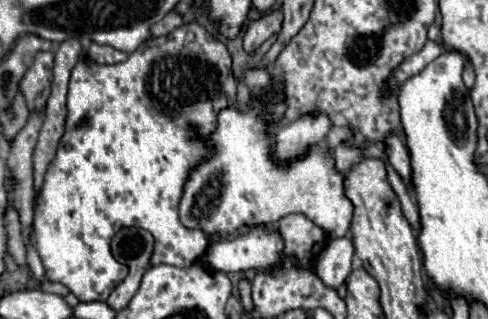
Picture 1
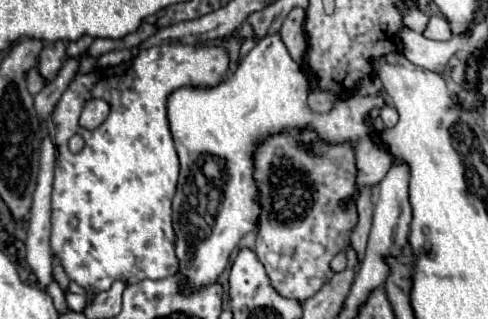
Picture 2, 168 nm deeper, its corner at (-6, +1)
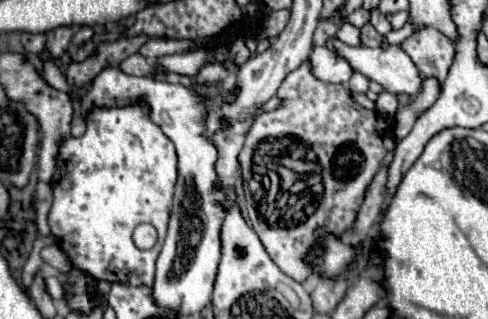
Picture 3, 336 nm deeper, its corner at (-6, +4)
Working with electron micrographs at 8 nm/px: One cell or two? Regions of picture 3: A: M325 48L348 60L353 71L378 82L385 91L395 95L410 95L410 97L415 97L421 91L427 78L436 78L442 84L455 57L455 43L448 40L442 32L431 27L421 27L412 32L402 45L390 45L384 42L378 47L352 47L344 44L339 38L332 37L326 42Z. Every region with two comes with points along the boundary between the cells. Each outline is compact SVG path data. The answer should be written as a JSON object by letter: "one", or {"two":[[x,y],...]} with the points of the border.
{"A":{"two":[[401,45],[401,48],[410,57],[423,82]]}}

